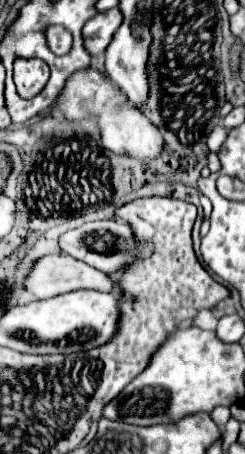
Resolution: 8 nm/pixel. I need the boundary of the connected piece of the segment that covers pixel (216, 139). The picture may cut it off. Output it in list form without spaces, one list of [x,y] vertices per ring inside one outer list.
[[[217,126],[217,128],[207,136],[207,146],[209,146],[211,152],[219,152],[219,148],[221,148],[223,142],[226,140],[227,132],[223,126]]]

